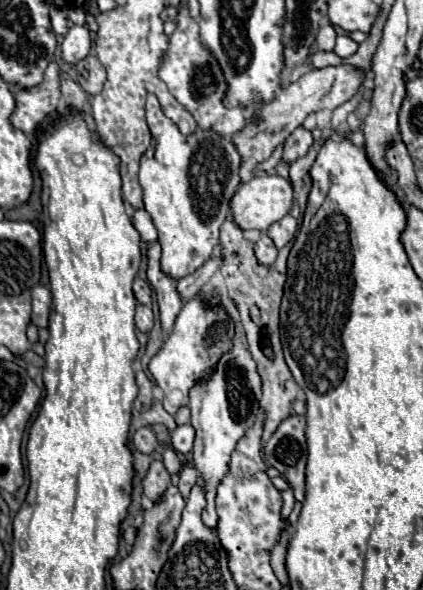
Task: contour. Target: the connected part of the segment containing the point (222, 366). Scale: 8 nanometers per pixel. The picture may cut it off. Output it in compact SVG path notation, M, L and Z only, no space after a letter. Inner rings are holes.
M235 331L233 349L221 357L213 377L191 389L191 403L189 403L191 425L197 431L193 447L193 463L199 471L199 483L203 485L207 501L207 507L203 511L203 523L207 527L215 527L215 523L219 523L219 515L215 509L215 491L229 471L231 453L235 451L237 441L243 437L243 433L253 425L257 417L259 411L257 395L261 395L261 379L257 375L255 361L251 359L249 351L243 347L241 333Z

